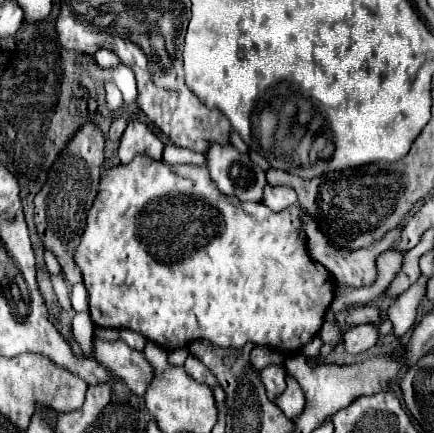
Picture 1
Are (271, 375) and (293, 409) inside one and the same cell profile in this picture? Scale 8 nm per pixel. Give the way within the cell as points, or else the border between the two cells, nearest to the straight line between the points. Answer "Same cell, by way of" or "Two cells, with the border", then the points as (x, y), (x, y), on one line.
Two cells, with the border (275, 403), (275, 401), (284, 393), (284, 390), (286, 389), (287, 374)

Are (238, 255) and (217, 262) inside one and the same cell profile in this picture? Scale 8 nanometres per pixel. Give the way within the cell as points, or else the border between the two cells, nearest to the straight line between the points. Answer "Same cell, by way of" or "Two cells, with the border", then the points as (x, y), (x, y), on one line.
Same cell, by way of (228, 260)

